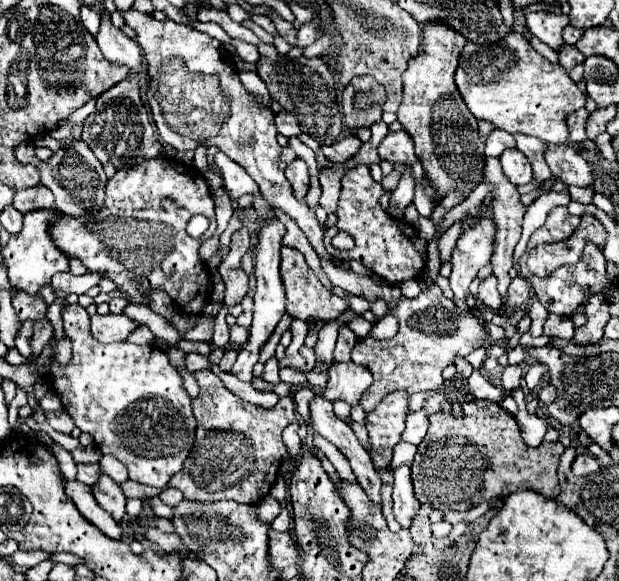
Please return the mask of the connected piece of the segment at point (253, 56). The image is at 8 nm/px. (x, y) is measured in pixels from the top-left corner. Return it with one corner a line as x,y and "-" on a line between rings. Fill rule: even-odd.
233,39
233,47
235,47
235,51
237,51
237,55
239,55
241,61
247,61
247,63
259,61
259,53
257,53
257,47
255,45

